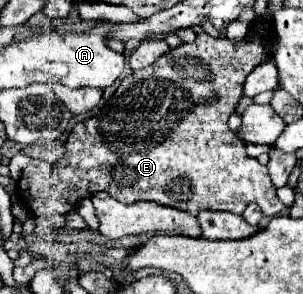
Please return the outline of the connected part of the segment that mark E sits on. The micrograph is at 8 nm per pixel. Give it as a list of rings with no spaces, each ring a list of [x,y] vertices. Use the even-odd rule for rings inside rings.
[[[260,23],[258,29],[252,29],[240,45],[200,33],[194,43],[184,43],[150,67],[128,75],[98,115],[76,123],[66,139],[66,155],[62,159],[54,161],[52,165],[42,159],[32,159],[22,171],[16,193],[20,203],[36,219],[34,235],[44,237],[48,233],[66,229],[68,213],[78,209],[82,199],[92,197],[98,191],[106,191],[122,203],[154,201],[192,215],[198,215],[204,209],[242,215],[248,203],[258,203],[266,217],[280,215],[286,205],[276,195],[268,167],[260,165],[258,159],[248,157],[246,143],[242,143],[228,129],[228,117],[236,111],[242,99],[246,77],[256,65],[268,59],[270,47],[264,41],[268,33],[270,23]]]

